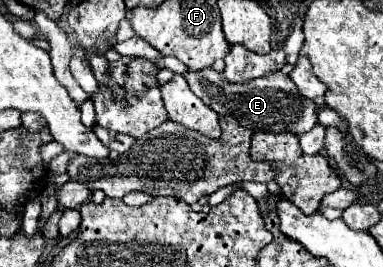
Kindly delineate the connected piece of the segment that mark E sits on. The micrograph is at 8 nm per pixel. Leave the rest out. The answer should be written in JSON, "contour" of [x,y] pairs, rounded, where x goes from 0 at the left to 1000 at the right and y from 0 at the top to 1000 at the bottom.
{"contour":[[[527,258],[527,266],[491,266],[480,281],[480,296],[491,303],[496,333],[548,401],[559,408],[569,431],[606,431],[632,476],[658,483],[658,491],[762,491],[762,498],[799,498],[809,491],[825,453],[830,453],[830,416],[820,401],[820,386],[809,386],[809,371],[789,371],[778,356],[778,326],[768,326],[762,296],[736,281],[726,266],[726,281],[695,281],[695,296],[663,296],[653,311],[601,311],[585,296],[580,273],[548,258]]]}

